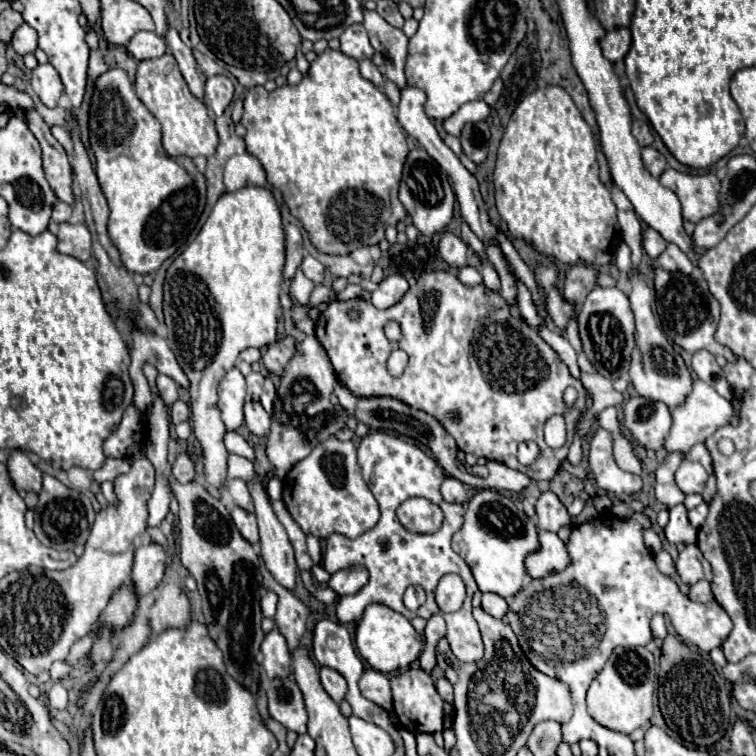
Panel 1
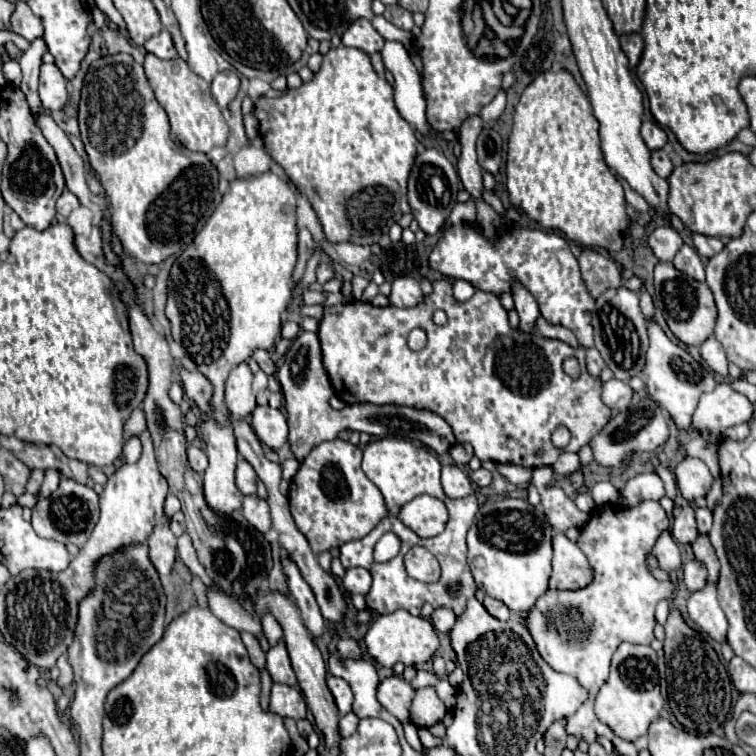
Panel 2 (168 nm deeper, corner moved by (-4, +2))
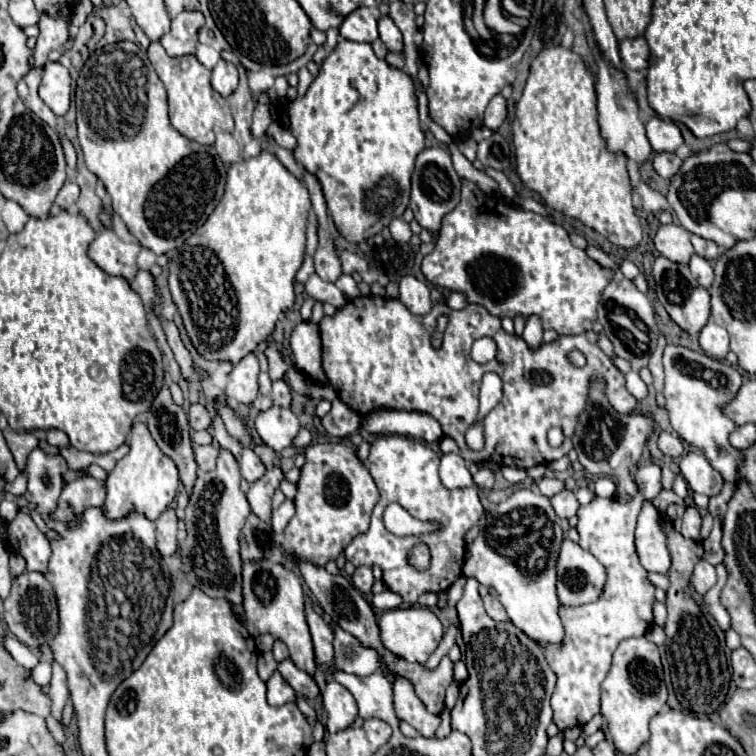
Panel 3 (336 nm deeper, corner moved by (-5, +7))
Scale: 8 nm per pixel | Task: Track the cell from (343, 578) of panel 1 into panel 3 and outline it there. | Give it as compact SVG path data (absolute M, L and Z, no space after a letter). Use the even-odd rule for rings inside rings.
M359 566L359 568L355 568L353 586L355 586L359 592L371 592L373 574L371 574L371 568L369 568L369 566Z

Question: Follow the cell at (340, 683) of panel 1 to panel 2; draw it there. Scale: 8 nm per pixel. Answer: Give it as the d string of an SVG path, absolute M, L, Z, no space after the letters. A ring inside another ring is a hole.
M328 675L328 689L334 695L334 701L336 701L336 707L338 707L338 715L344 717L352 709L352 699L354 699L350 685L340 677Z

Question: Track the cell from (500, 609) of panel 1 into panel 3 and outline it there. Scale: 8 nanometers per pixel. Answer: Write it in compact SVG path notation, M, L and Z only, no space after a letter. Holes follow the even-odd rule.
M485 596L483 598L483 602L485 602L485 610L487 610L487 614L493 618L493 620L509 620L509 616L507 616L507 612L505 612L505 608L503 608L503 604L499 602L499 600L495 600L493 596Z

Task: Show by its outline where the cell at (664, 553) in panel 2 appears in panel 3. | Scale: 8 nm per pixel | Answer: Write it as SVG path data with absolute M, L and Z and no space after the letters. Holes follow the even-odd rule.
M645 502L639 514L635 546L641 566L647 572L661 572L661 574L669 572L671 554L667 548L667 532L663 528L659 510L651 502Z

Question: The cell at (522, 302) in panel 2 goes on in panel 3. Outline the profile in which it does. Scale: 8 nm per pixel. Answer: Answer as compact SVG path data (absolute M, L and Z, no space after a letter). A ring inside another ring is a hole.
M529 316L529 318L525 320L523 340L525 340L531 348L537 348L537 344L543 342L543 328L541 328L541 318L539 318L539 316Z

